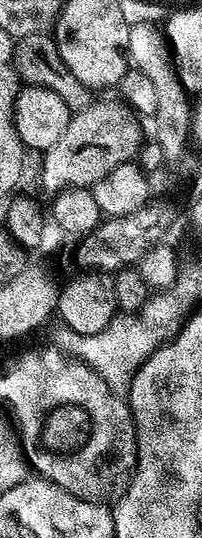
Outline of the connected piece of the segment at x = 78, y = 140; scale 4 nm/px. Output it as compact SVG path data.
M94 100L88 108L71 113L64 136L60 136L60 140L56 140L56 144L41 155L42 186L47 190L47 195L56 195L71 186L93 188L100 179L108 176L108 172L112 172L112 168L135 161L144 143L142 125L143 119L121 100Z

